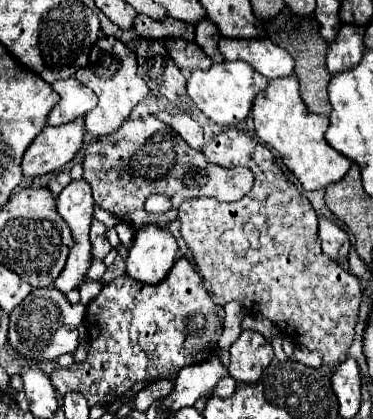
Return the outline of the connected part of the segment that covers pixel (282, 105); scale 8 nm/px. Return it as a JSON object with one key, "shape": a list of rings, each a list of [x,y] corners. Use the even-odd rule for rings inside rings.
{"shape":[[[295,76],[269,80],[267,90],[263,90],[259,98],[255,98],[251,116],[259,140],[281,154],[283,164],[295,174],[295,178],[301,182],[305,190],[325,188],[333,182],[339,182],[347,174],[351,160],[333,150],[323,138],[329,126],[329,118],[307,110],[305,102],[299,96],[299,82]]]}

